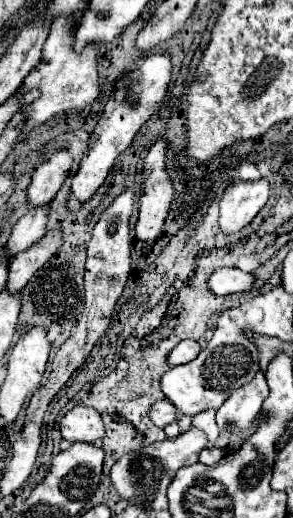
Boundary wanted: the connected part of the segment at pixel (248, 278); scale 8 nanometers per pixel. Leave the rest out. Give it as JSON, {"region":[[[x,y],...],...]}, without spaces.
{"region":[[[215,268],[207,280],[207,288],[215,296],[225,296],[225,294],[249,290],[253,280],[255,280],[253,274],[241,272],[239,268]]]}

